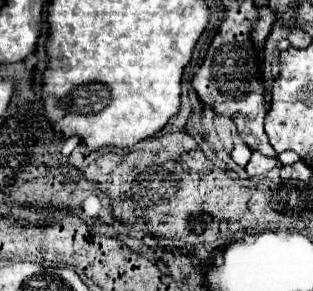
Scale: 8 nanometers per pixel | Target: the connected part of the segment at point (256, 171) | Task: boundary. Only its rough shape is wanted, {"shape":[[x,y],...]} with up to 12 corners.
{"shape":[[253,153],[245,171],[263,175],[279,165],[277,159]]}

